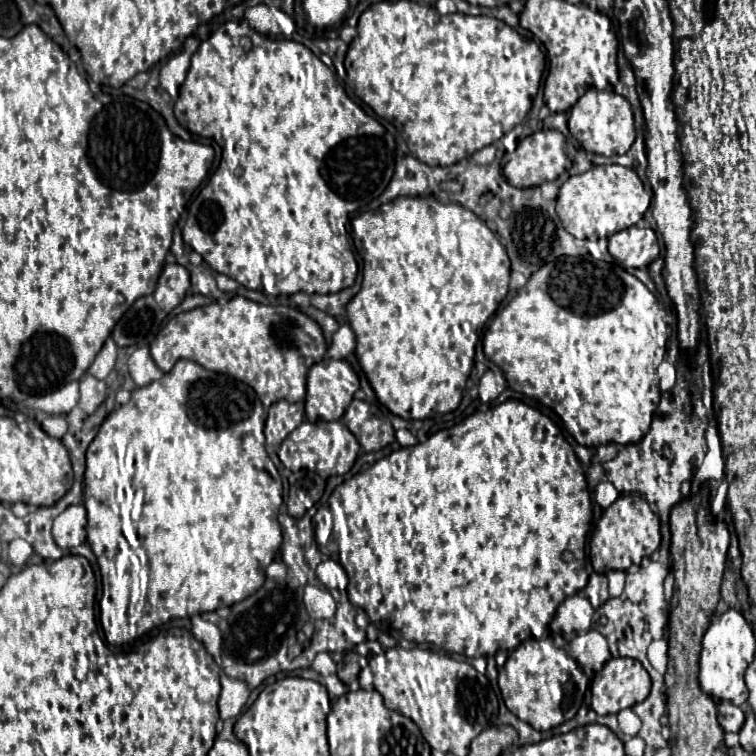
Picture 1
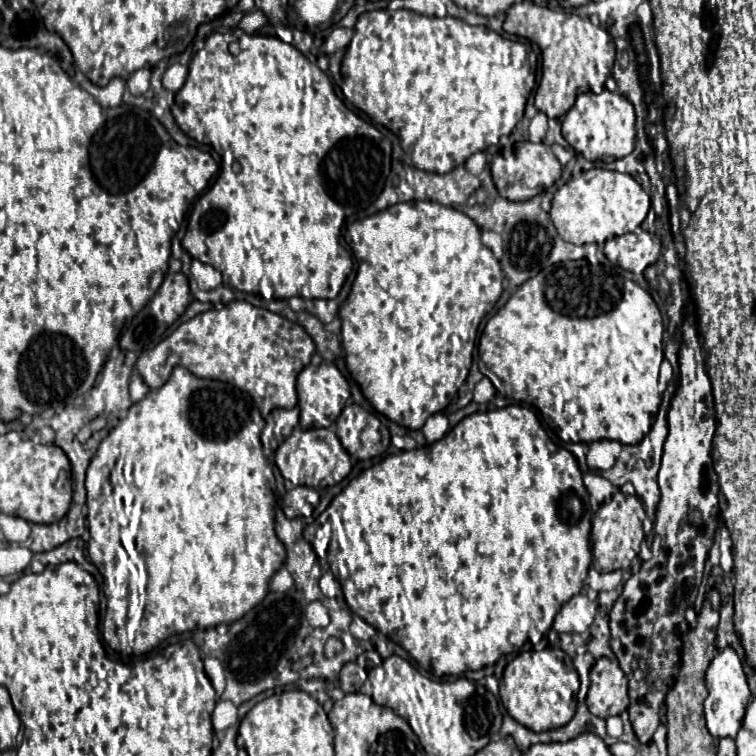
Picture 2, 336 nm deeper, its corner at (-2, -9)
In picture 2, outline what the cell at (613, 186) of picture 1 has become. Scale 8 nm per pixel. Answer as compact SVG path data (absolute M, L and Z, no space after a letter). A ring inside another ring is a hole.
M591 168L557 190L549 216L563 240L571 244L603 244L613 236L635 232L651 205L649 194L629 174Z

